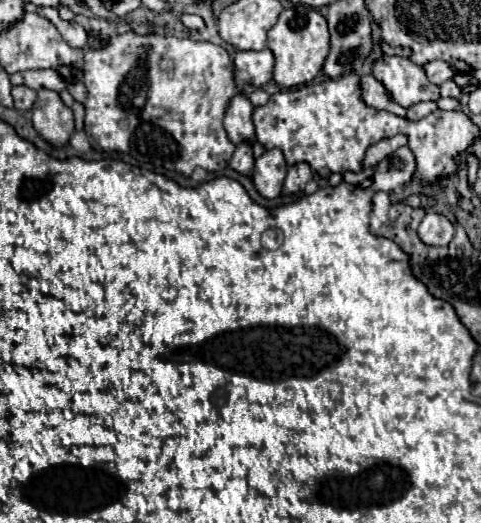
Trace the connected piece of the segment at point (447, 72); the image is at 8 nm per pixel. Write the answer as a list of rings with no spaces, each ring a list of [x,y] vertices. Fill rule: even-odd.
[[[441,60],[425,64],[423,70],[425,70],[427,78],[429,78],[433,84],[437,84],[437,86],[441,86],[441,84],[447,82],[447,80],[453,80],[453,76],[457,74],[457,70],[455,70],[449,62],[441,62]]]

